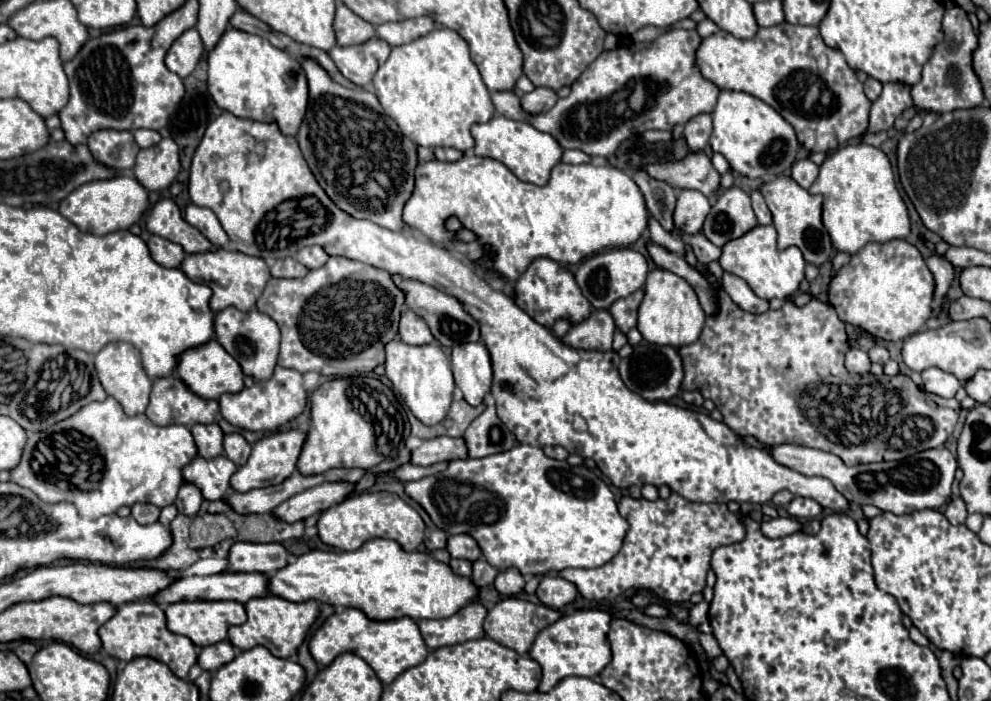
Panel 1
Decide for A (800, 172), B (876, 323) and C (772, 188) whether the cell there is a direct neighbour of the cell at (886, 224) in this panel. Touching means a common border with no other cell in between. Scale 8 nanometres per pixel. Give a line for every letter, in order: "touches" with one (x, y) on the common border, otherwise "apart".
A: touches (815, 178)
B: touches (877, 242)
C: touches (821, 218)

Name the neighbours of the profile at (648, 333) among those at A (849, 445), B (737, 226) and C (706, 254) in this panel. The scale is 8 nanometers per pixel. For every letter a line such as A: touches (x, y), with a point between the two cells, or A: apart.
A: touches (698, 335)
B: apart
C: apart

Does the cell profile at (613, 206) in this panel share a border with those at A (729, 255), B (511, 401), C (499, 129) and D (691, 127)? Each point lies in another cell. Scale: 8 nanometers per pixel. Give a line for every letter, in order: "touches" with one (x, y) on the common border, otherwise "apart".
A: apart
B: touches (441, 245)
C: touches (513, 172)
D: apart

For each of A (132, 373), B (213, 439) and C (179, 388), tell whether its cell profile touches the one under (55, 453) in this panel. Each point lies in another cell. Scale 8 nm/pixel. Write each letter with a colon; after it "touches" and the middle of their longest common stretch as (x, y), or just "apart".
A: touches (122, 407)
B: touches (194, 441)
C: touches (164, 425)

